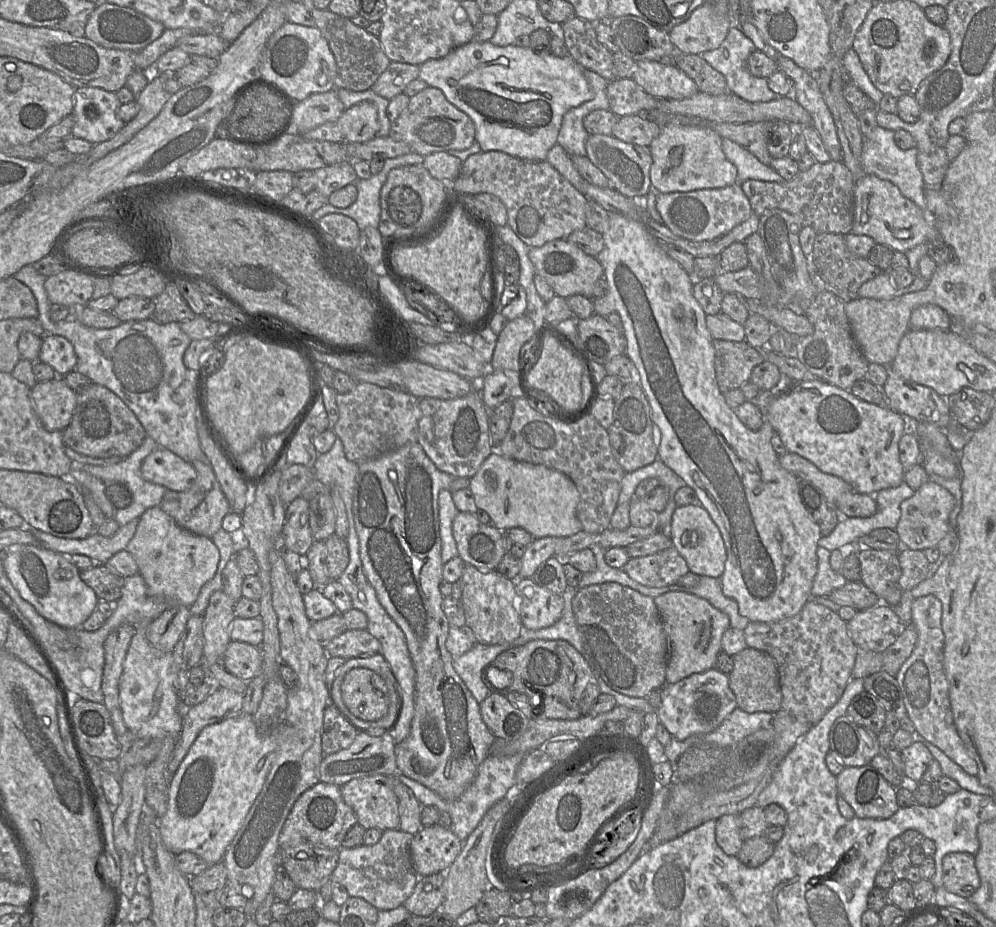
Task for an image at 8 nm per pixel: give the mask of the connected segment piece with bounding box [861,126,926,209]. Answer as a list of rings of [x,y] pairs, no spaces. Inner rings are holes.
[[[876,126],[867,137],[863,136],[862,170],[865,175],[875,175],[880,179],[891,182],[898,187],[904,197],[913,201],[921,209],[926,209],[925,185],[922,173],[917,165],[917,153],[916,147],[908,150],[900,149],[894,141],[894,131]]]

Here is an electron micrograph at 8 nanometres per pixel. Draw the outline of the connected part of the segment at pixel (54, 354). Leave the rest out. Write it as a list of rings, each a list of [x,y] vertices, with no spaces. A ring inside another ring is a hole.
[[[46,333],[42,337],[38,360],[50,365],[58,376],[64,376],[75,369],[77,355],[67,338]]]

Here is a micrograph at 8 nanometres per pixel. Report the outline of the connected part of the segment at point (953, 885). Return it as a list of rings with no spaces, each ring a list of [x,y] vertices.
[[[951,852],[942,861],[943,887],[963,898],[971,897],[980,886],[975,856],[968,852]]]

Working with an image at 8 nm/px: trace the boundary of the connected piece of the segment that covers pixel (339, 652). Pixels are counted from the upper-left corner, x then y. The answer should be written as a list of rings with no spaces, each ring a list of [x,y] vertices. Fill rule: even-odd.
[[[350,629],[324,644],[328,657],[366,656],[380,652],[380,642],[366,629]]]

